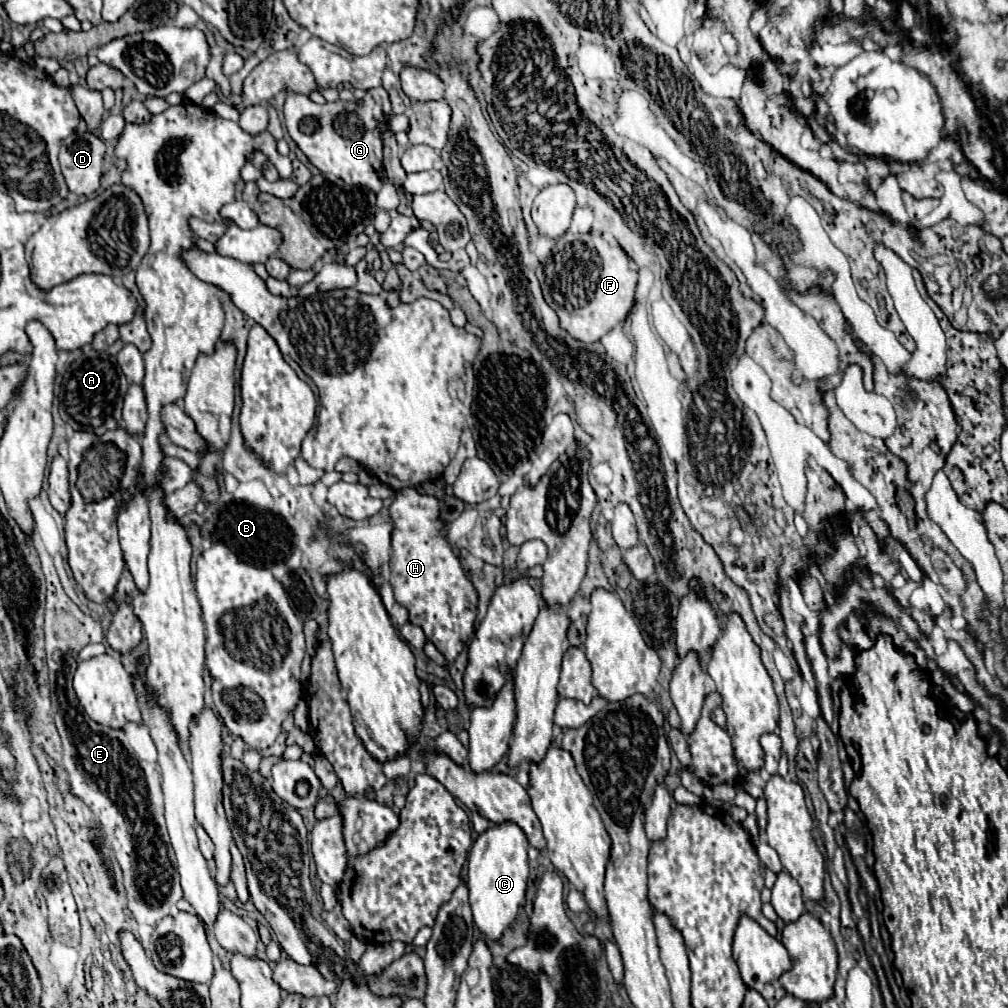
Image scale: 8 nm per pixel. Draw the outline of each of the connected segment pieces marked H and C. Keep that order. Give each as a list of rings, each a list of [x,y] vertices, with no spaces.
[[[401,489],[395,493],[395,501],[389,507],[391,521],[395,525],[393,531],[393,557],[391,557],[391,583],[395,585],[395,601],[401,603],[409,611],[409,621],[413,625],[419,625],[425,631],[425,637],[435,643],[439,653],[453,663],[455,657],[463,651],[465,641],[473,633],[473,623],[477,615],[477,593],[469,581],[469,577],[463,571],[461,559],[455,555],[455,551],[449,547],[449,543],[443,537],[437,537],[437,529],[443,527],[439,521],[439,509],[441,503],[435,497],[421,495],[417,489]]]
[[[493,825],[477,837],[469,851],[467,861],[467,885],[469,885],[469,905],[473,911],[475,927],[481,931],[487,943],[499,941],[501,935],[513,923],[519,905],[525,899],[529,865],[527,865],[527,839],[525,833],[513,825]]]

